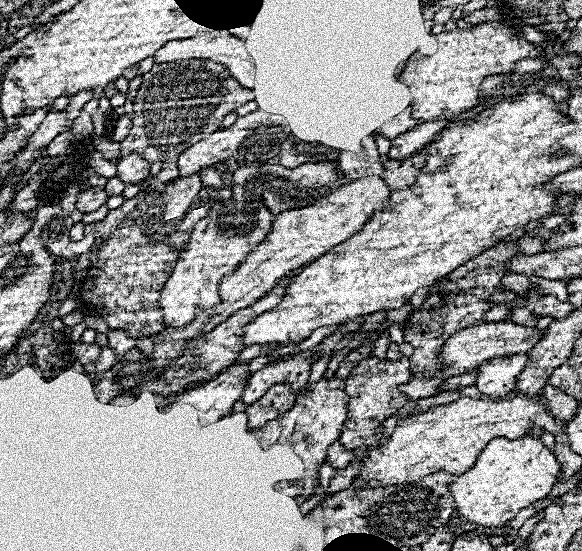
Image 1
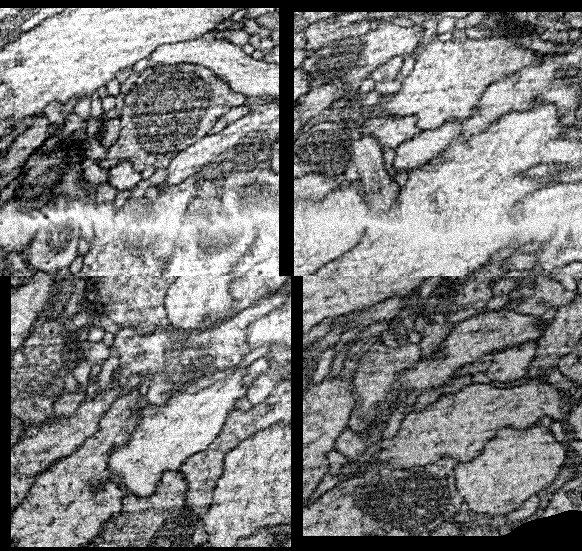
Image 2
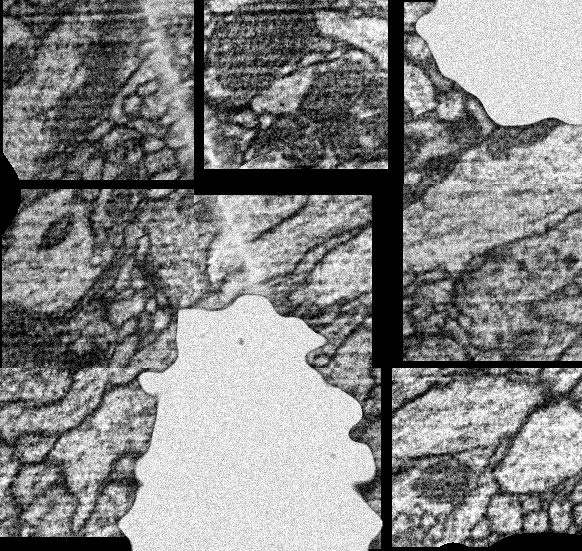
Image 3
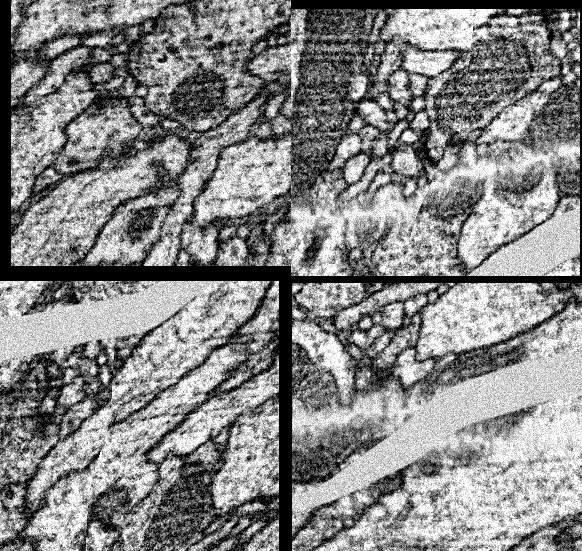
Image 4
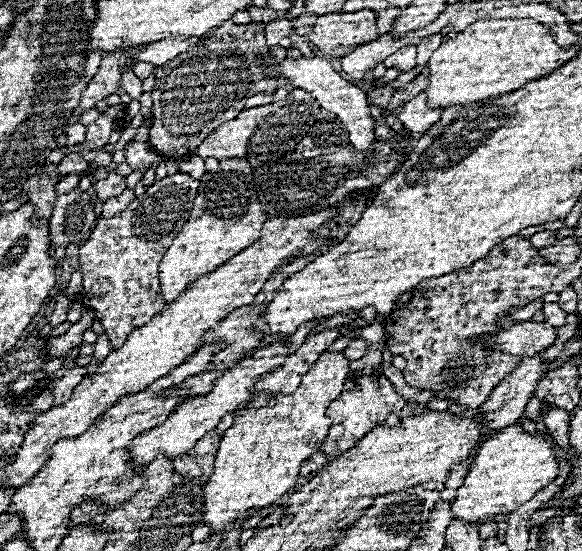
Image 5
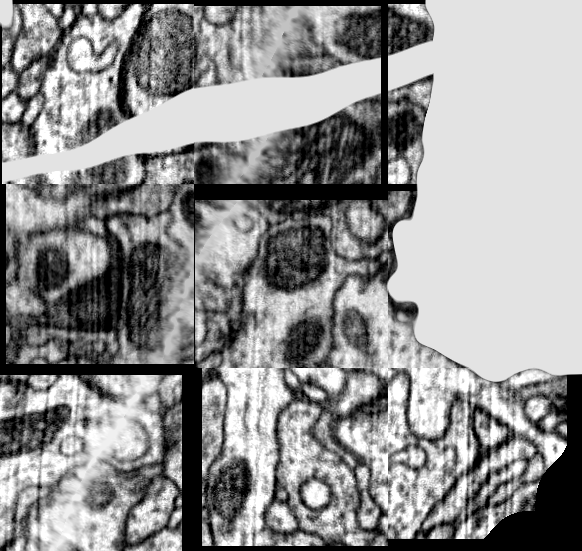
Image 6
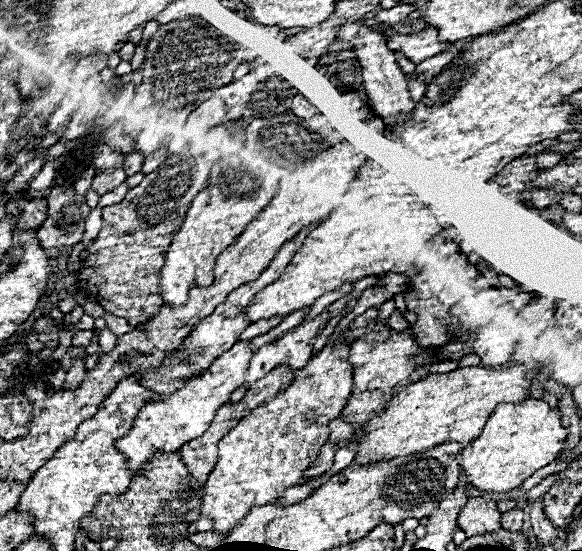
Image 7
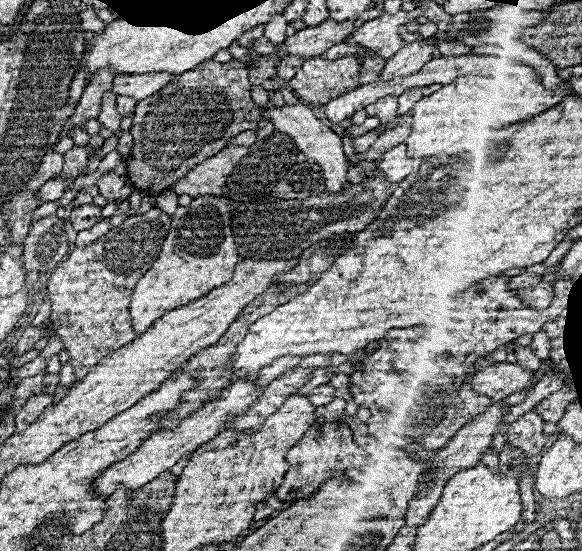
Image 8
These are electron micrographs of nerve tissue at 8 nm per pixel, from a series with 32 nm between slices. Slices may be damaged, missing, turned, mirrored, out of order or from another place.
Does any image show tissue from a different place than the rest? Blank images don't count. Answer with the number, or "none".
6

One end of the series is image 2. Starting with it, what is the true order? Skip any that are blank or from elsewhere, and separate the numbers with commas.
2, 1, 7, 3, 5, 8, 4

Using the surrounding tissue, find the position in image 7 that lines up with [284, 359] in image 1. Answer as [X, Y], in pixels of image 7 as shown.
[285, 336]

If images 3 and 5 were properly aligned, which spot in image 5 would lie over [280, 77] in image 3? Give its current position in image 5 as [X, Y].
[224, 123]

